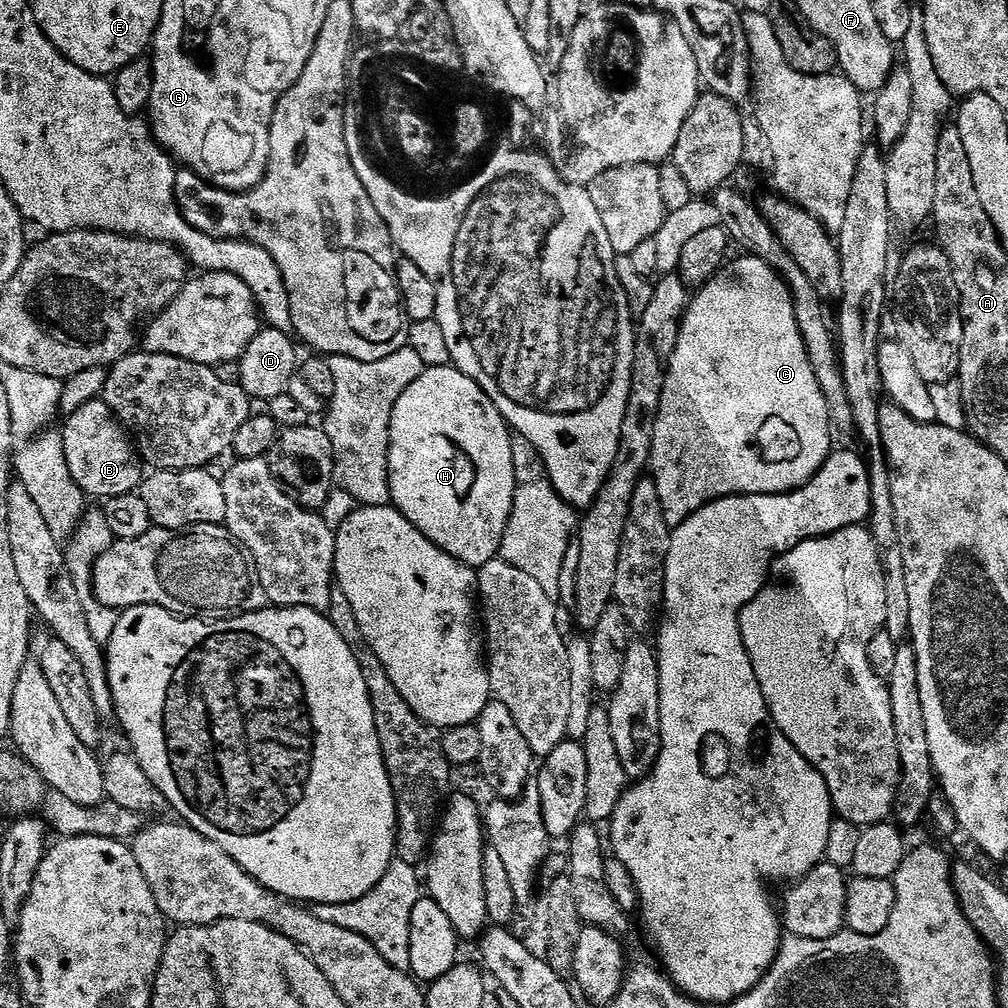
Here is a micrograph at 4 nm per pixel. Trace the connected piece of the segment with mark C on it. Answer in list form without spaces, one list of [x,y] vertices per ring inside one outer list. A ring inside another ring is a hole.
[[[747,254],[741,257],[741,260],[736,260],[733,264],[732,261],[725,263],[716,277],[691,297],[684,320],[680,323],[678,346],[674,346],[674,354],[668,359],[668,370],[664,374],[662,406],[654,422],[650,479],[658,486],[658,498],[662,502],[664,517],[669,528],[673,530],[682,522],[686,522],[686,518],[705,508],[707,504],[713,504],[716,500],[727,496],[777,496],[801,488],[802,485],[810,483],[816,471],[828,461],[834,448],[832,445],[834,425],[828,419],[826,398],[818,386],[818,378],[814,378],[814,370],[806,354],[804,339],[794,318],[792,291],[765,260]]]

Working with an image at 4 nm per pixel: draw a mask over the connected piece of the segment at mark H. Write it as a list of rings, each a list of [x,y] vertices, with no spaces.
[[[455,366],[425,367],[424,373],[414,382],[410,382],[410,386],[406,386],[406,390],[402,394],[402,398],[398,398],[390,418],[388,481],[392,495],[391,507],[399,510],[427,540],[434,542],[434,546],[438,546],[443,552],[453,556],[460,564],[465,564],[473,570],[480,569],[486,562],[499,557],[503,531],[506,530],[507,520],[510,518],[511,506],[514,502],[517,483],[514,478],[512,437],[513,433],[510,431],[508,423],[505,422],[504,415],[494,406],[491,398],[481,390],[478,382],[474,382],[466,374],[459,372]]]

